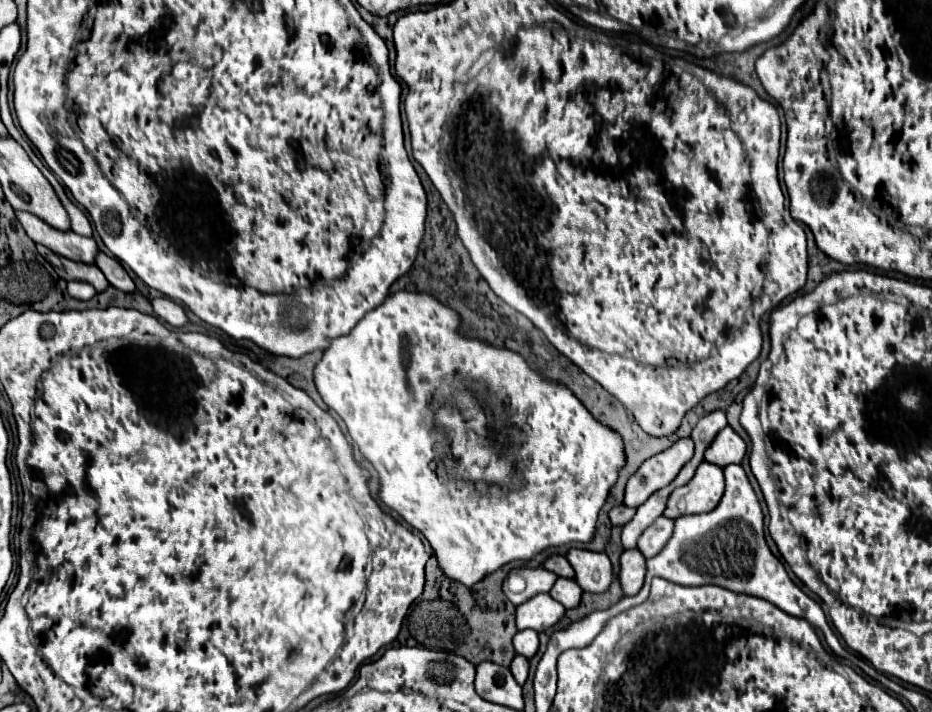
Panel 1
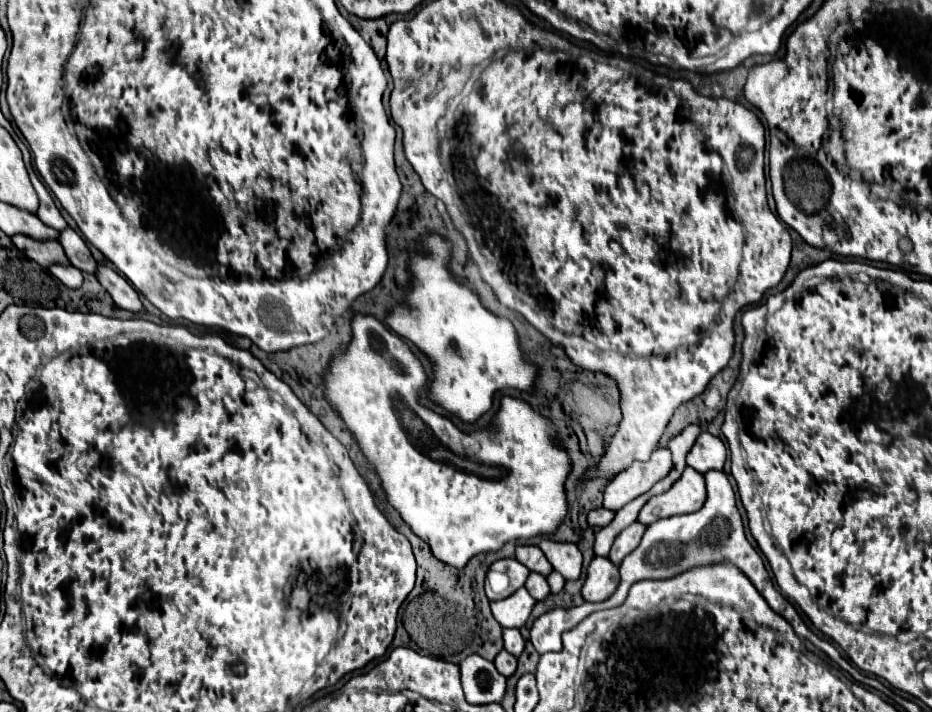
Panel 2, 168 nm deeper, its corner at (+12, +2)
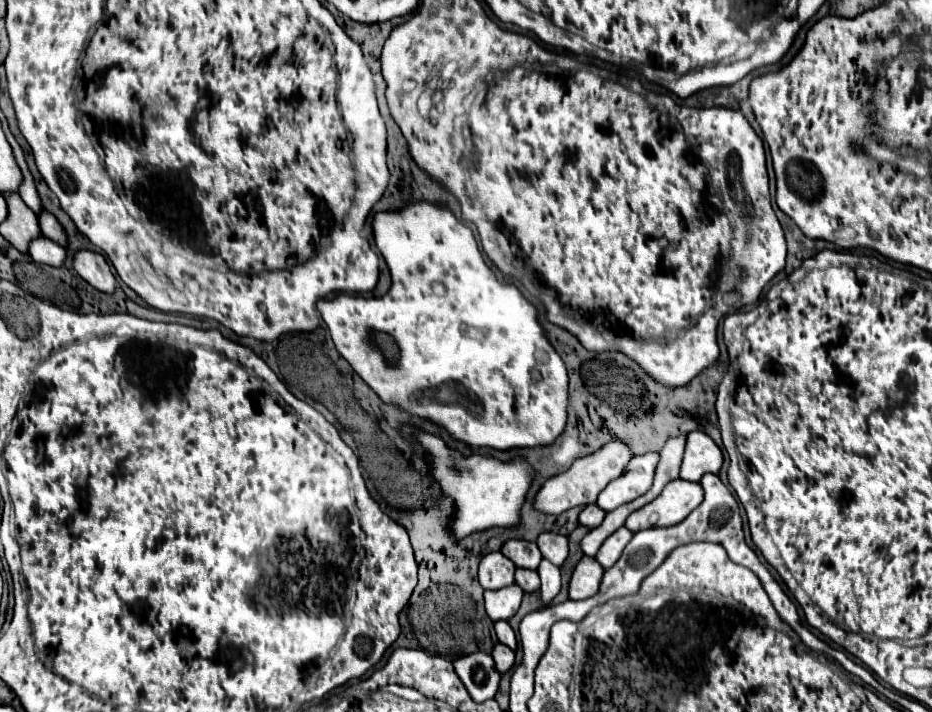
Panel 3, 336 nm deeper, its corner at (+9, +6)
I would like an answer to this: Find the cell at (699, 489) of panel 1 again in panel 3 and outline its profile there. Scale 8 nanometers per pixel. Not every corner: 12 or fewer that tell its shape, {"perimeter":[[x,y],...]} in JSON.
{"perimeter":[[685,479],[631,513],[633,533],[683,521],[703,501],[703,487]]}

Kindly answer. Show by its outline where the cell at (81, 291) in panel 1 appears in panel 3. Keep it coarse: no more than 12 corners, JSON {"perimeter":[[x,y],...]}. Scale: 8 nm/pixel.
{"perimeter":[[47,237],[31,243],[29,255],[37,263],[61,267],[65,249]]}

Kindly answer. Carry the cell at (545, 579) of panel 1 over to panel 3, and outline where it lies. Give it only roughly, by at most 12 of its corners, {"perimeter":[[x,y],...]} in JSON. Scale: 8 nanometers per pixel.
{"perimeter":[[499,551],[483,557],[479,583],[497,591],[515,583],[515,563]]}

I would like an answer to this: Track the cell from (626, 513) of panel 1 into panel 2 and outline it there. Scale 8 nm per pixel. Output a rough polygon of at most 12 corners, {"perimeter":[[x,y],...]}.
{"perimeter":[[604,507],[588,513],[588,525],[606,527],[614,511]]}

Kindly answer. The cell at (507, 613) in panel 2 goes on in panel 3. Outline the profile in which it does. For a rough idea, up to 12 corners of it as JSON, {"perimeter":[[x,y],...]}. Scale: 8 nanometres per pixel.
{"perimeter":[[511,585],[485,591],[493,621],[511,619],[523,601],[523,589]]}

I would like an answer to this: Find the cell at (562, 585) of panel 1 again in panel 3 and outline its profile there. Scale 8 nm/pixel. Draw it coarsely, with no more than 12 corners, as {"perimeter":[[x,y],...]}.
{"perimeter":[[517,569],[515,583],[527,593],[539,591],[539,573]]}

